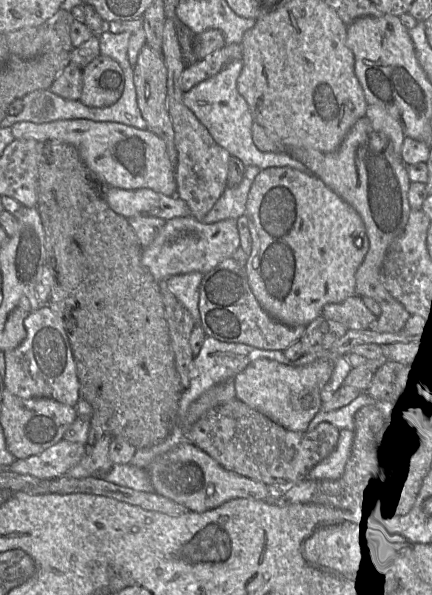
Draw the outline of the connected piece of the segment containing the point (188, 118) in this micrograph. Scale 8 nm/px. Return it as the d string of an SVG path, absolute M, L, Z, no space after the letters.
M166 18L164 22L162 55L167 68L166 105L173 124L174 143L177 150L175 164L176 196L187 203L190 208L190 215L201 221L227 187L231 154L214 141L207 128L183 103L184 91L180 86L180 77L186 66L182 60L180 45L176 36L176 25L172 18Z

